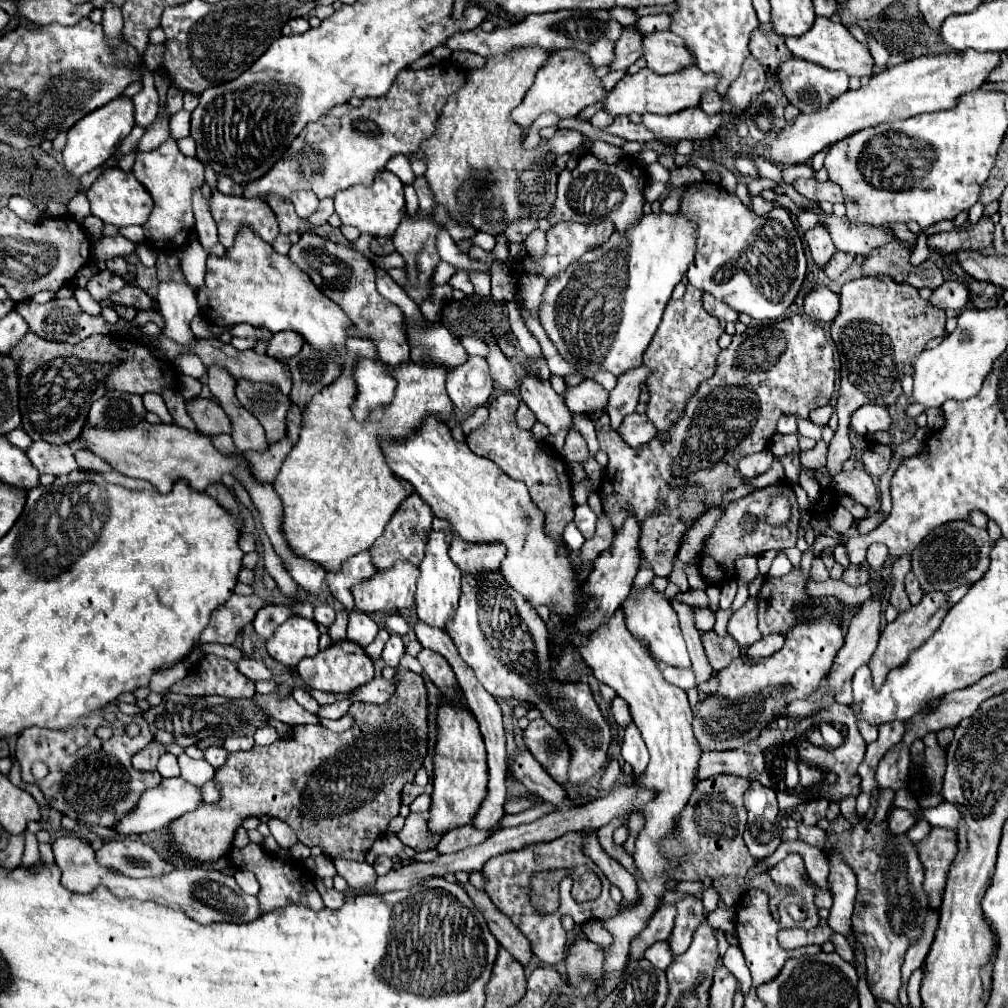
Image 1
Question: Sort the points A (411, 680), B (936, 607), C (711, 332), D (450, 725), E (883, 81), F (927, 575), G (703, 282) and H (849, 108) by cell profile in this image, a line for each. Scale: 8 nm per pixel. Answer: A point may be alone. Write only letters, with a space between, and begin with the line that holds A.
A
B
C
D
E H
F
G

